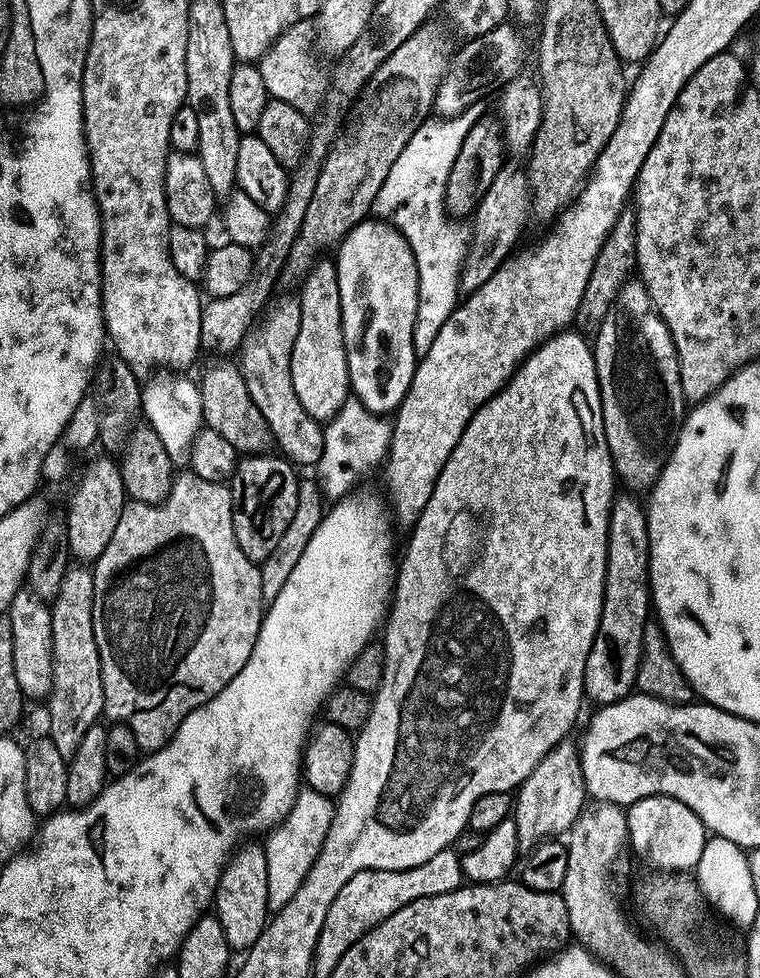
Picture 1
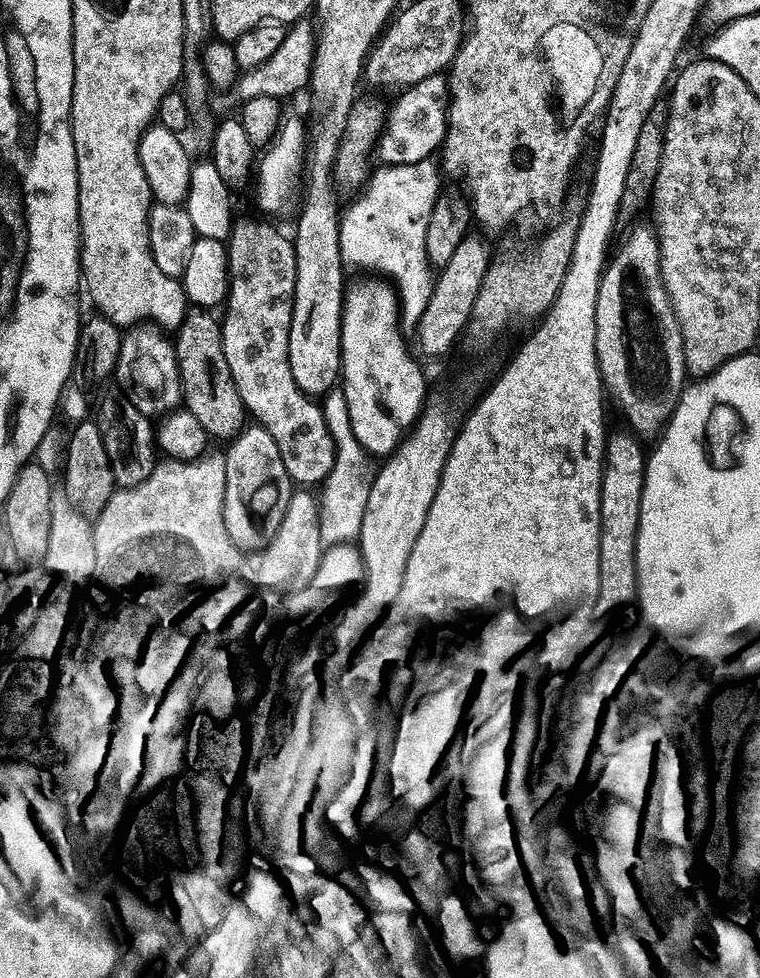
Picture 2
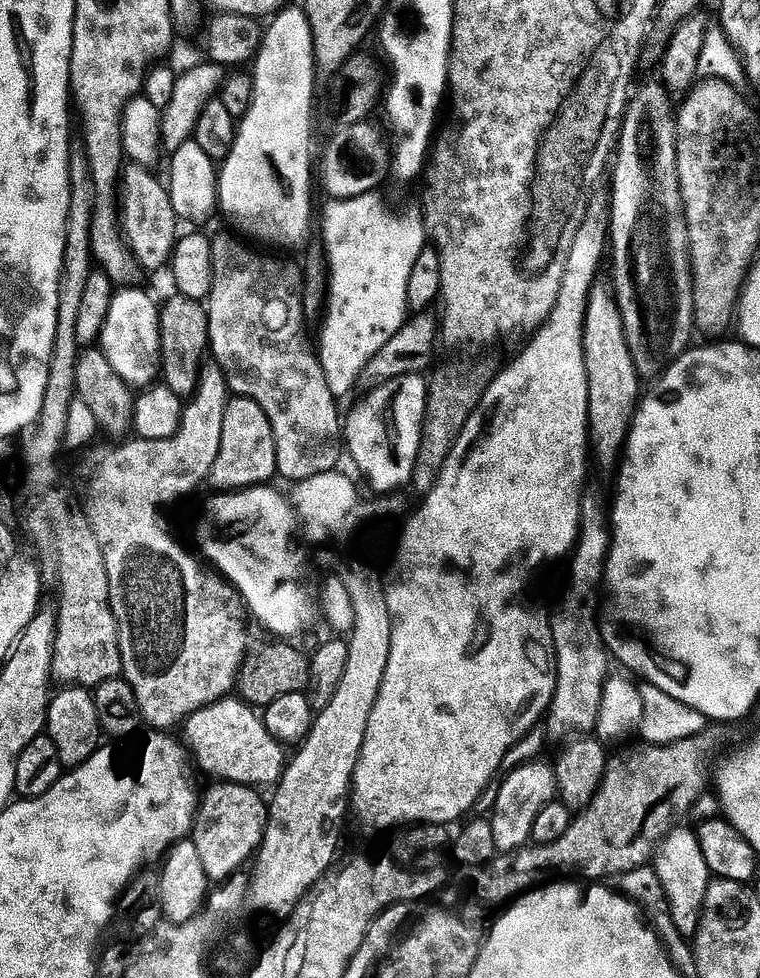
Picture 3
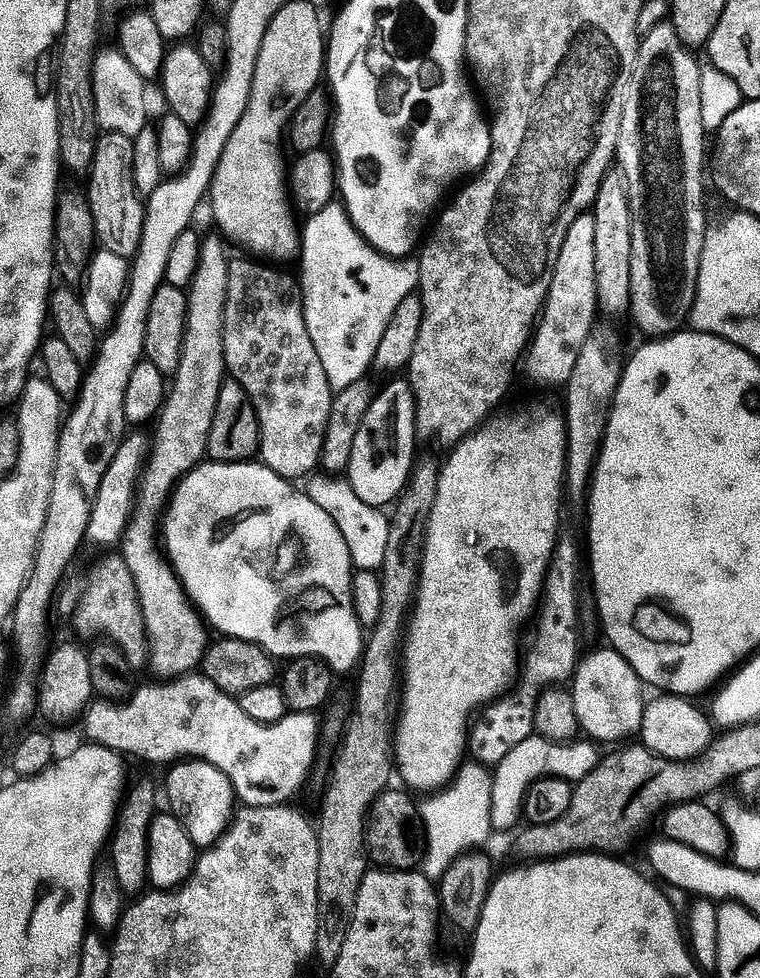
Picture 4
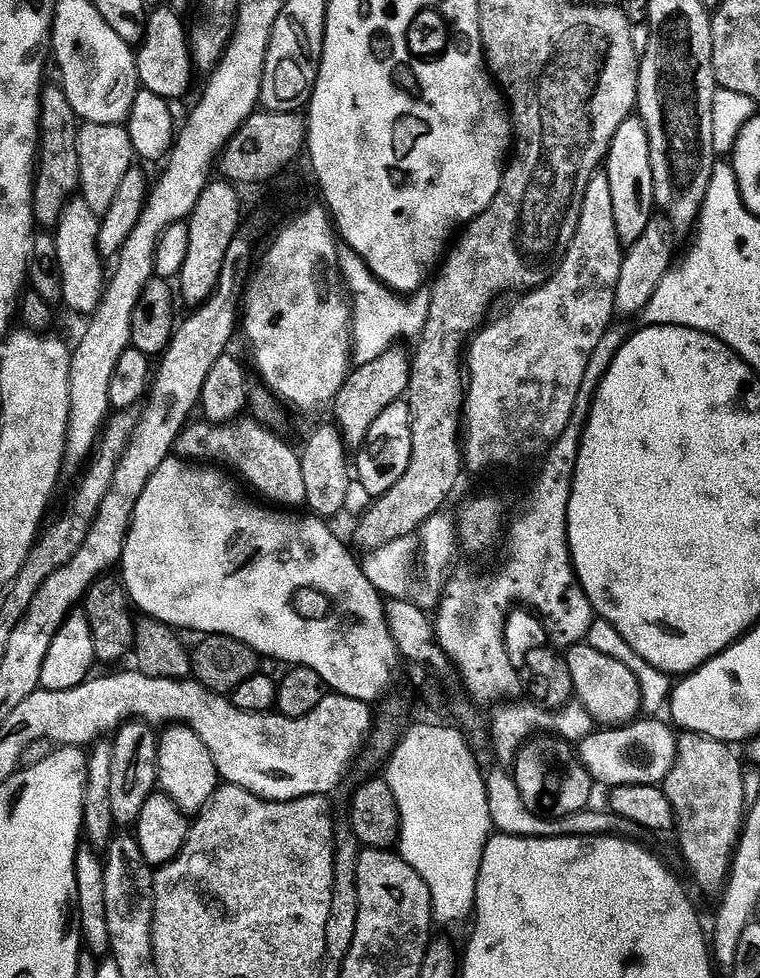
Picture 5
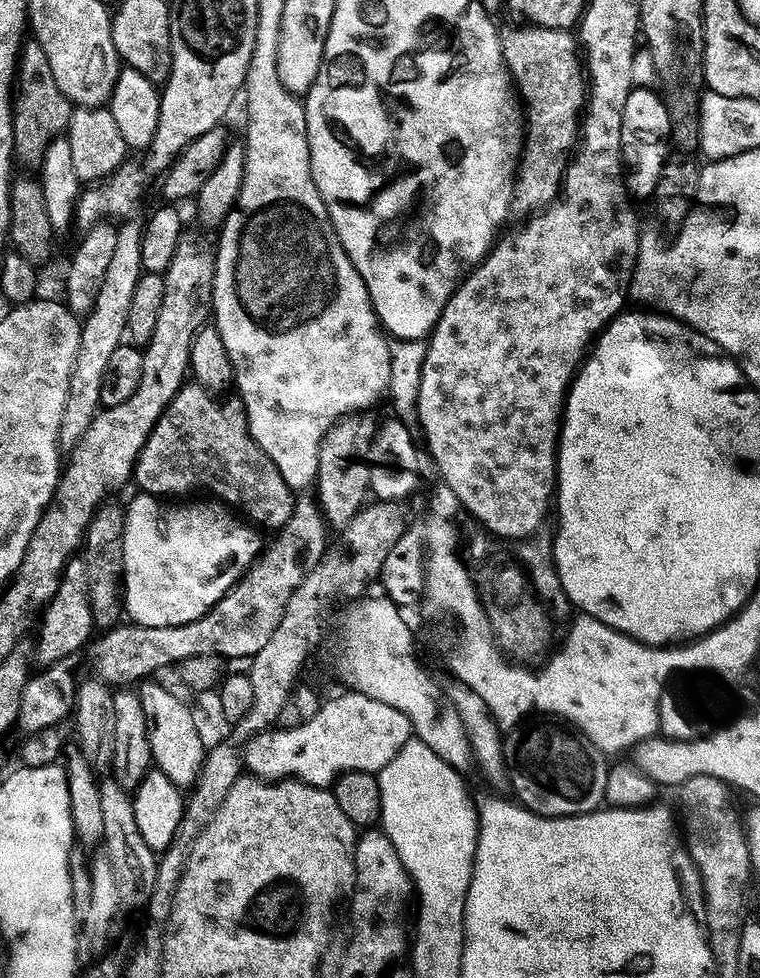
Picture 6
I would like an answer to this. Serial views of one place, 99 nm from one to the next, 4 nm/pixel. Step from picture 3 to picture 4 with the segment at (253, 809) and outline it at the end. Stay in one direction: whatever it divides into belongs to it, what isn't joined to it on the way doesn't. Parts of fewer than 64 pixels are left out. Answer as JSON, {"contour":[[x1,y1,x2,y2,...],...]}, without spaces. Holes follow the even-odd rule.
{"contour":[[182,760,167,769,168,777,164,780,164,790,162,792,168,795,168,804,171,815,182,822,182,826,190,834,193,844,197,849,203,850,212,847,213,844,219,842,222,834,232,824,232,818,238,811,238,801,236,791,230,782,230,778,226,778,226,774,222,774,222,770,218,770,218,766,210,766,210,762,202,762,201,760]]}

